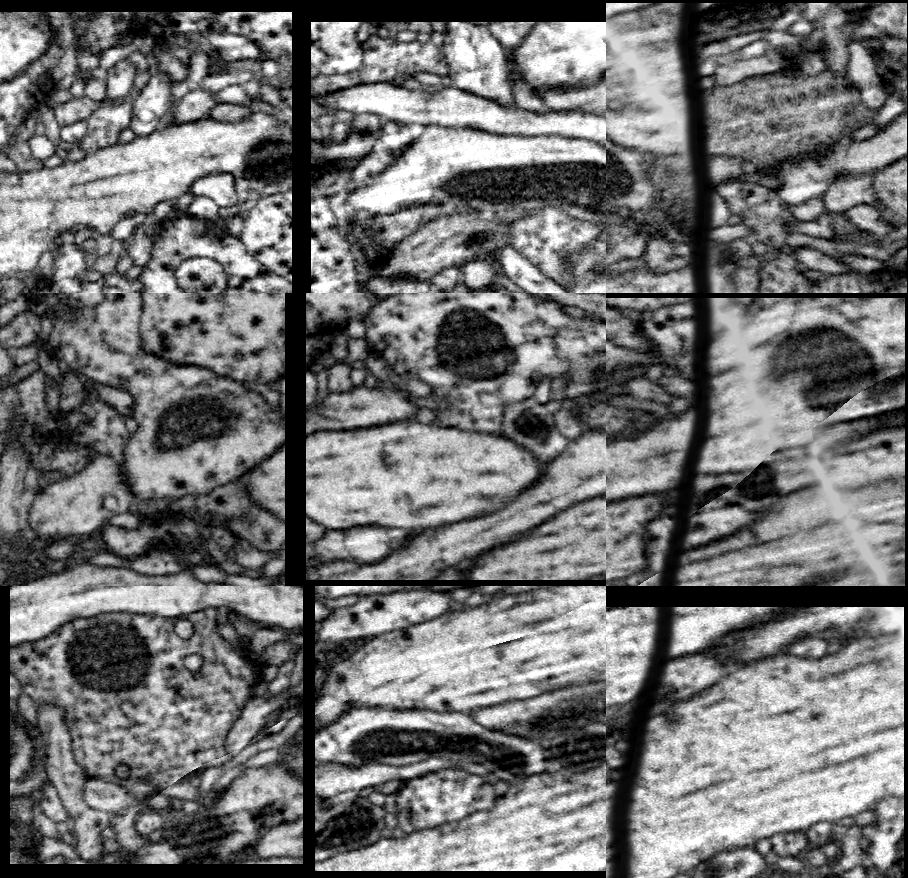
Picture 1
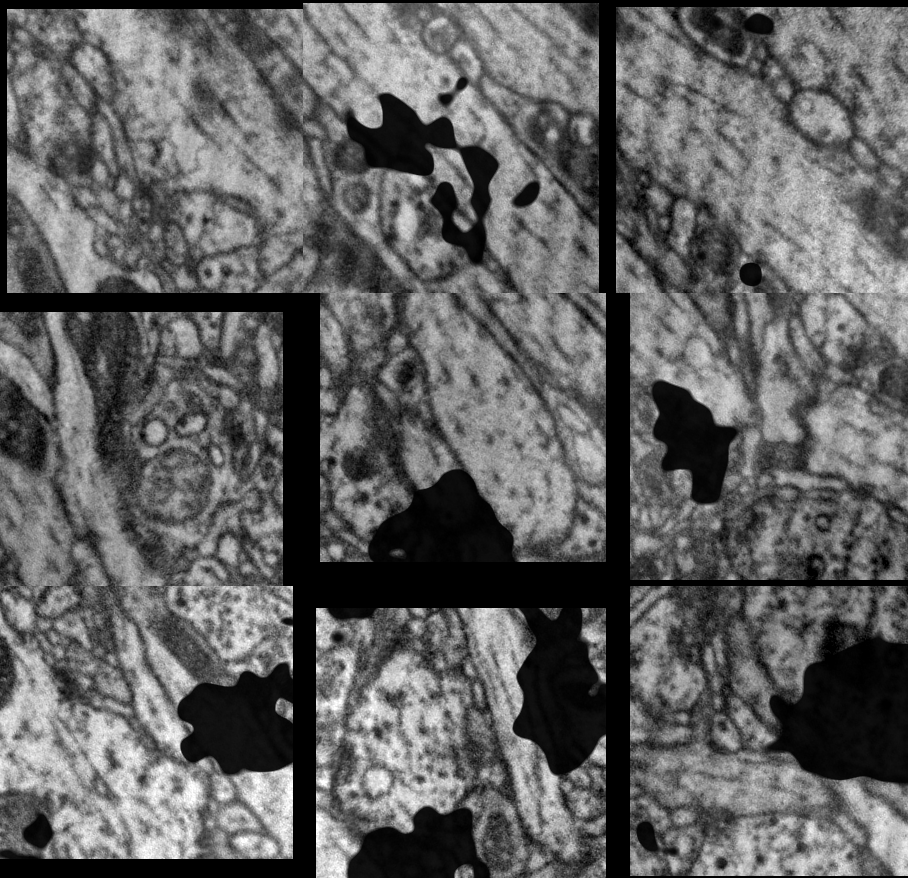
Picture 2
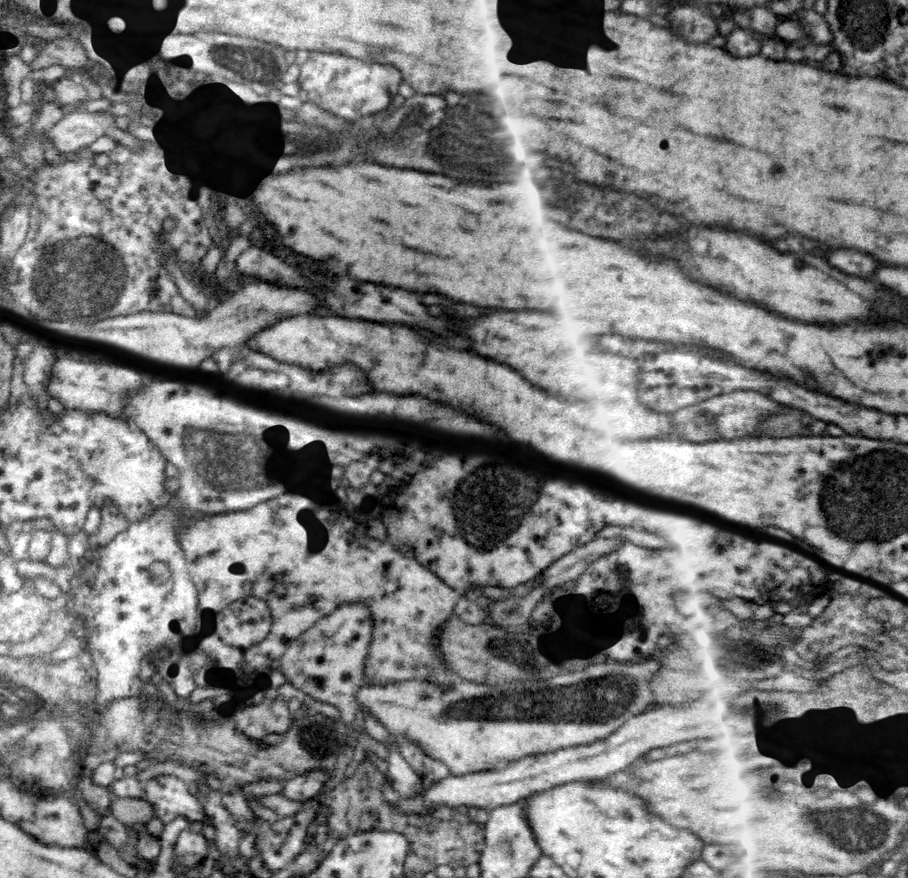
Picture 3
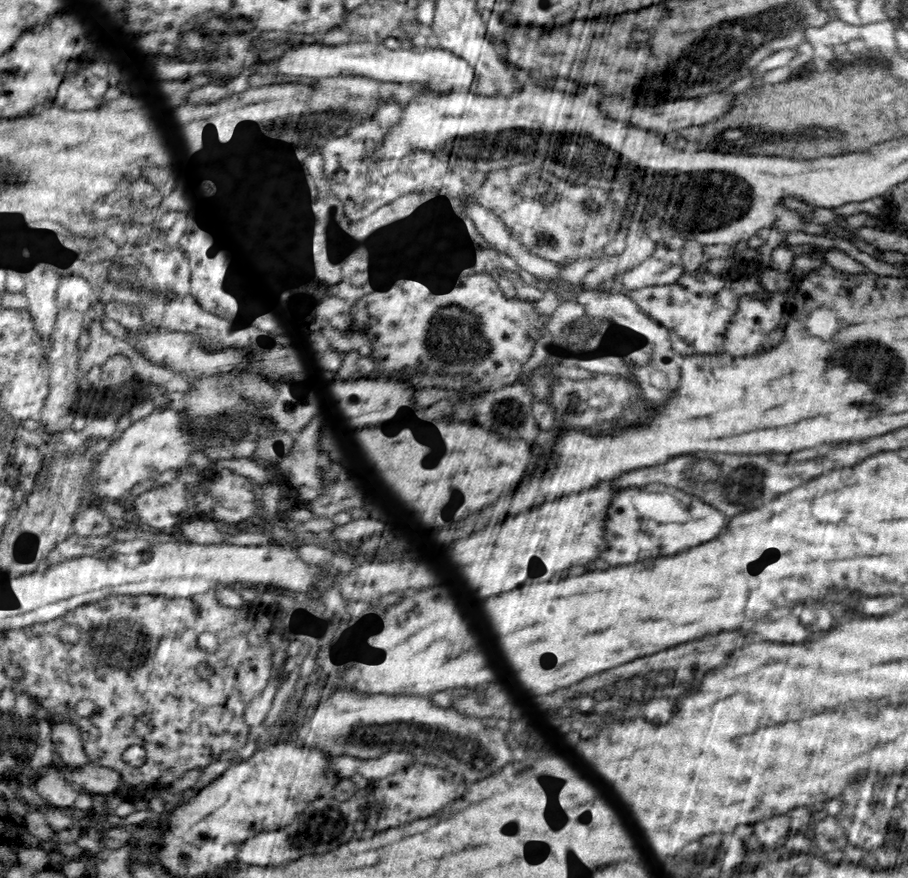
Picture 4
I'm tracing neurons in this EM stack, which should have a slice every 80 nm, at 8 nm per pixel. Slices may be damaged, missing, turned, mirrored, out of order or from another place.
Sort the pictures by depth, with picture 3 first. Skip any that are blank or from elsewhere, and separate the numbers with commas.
3, 1, 4, 2

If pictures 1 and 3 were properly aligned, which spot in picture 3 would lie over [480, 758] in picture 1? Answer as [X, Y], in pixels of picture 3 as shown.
[387, 119]

